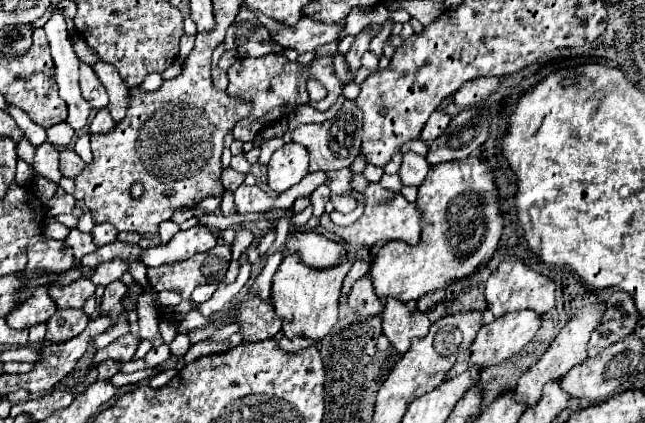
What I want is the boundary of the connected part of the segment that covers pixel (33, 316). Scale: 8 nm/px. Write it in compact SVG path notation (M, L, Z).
M35 289L33 295L29 295L13 313L9 313L7 323L13 329L31 327L37 323L45 323L53 313L57 311L57 305L53 305L53 299L49 297L47 289Z

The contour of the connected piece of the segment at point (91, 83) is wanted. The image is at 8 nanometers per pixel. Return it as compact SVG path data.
M87 63L79 65L79 85L81 85L81 93L83 97L89 101L89 105L93 109L101 109L107 107L107 91L101 85L99 77L95 75L93 67Z

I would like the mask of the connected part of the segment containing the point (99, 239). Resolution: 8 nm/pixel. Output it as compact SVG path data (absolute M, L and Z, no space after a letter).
M101 223L101 225L95 225L93 227L91 235L93 235L95 245L107 245L107 243L113 243L115 241L117 229L113 225L109 225L109 223Z

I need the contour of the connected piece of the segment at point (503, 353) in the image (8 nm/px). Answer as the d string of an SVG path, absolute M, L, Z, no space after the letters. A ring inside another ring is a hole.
M531 309L515 311L515 313L503 315L499 319L493 319L491 323L487 323L487 325L483 325L479 329L479 333L477 333L471 349L461 359L457 359L457 363L453 365L453 369L449 373L445 373L445 379L455 377L455 375L471 369L471 367L479 367L483 371L487 367L493 367L493 365L497 365L497 363L513 357L515 353L519 353L533 339L533 335L537 333L539 325L541 325L541 317L535 311L531 311Z

